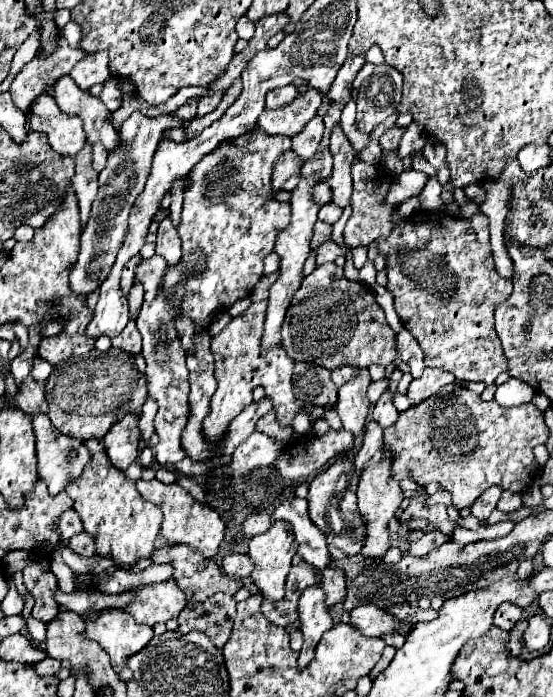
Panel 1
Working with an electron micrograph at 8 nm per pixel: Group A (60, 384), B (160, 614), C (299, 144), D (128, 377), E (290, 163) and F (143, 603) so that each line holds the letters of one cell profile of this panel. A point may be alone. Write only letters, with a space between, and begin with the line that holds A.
A D
B F
C
E

